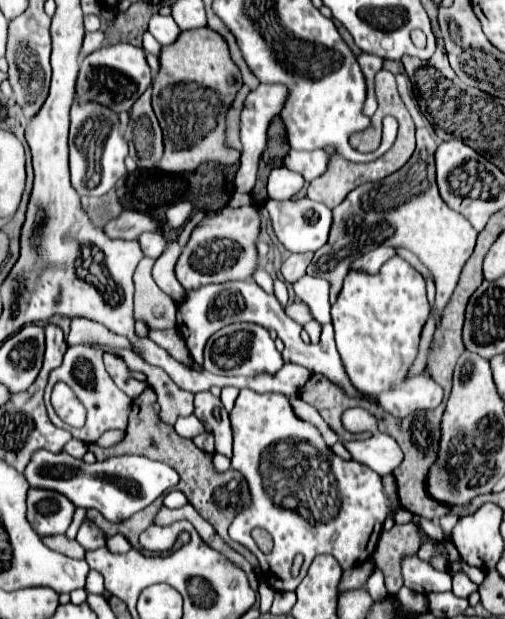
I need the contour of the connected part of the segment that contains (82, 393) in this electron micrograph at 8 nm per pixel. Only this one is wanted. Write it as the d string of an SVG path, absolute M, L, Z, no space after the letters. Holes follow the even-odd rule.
M77 344L77 346L71 346L65 354L65 360L59 368L55 368L51 374L49 374L49 382L47 382L47 388L45 388L45 404L47 404L47 412L49 412L49 418L51 422L57 426L57 428L65 428L73 434L73 438L77 440L83 440L85 444L95 444L99 440L99 436L107 430L113 430L113 428L121 428L125 430L127 428L127 416L131 412L131 398L125 396L117 386L115 382L109 378L105 366L103 366L103 352L101 350L95 350L87 344ZM55 382L67 382L73 392L77 394L77 398L81 400L81 404L87 408L87 422L83 428L71 428L67 426L57 414L55 410L51 408L51 390L55 386Z

